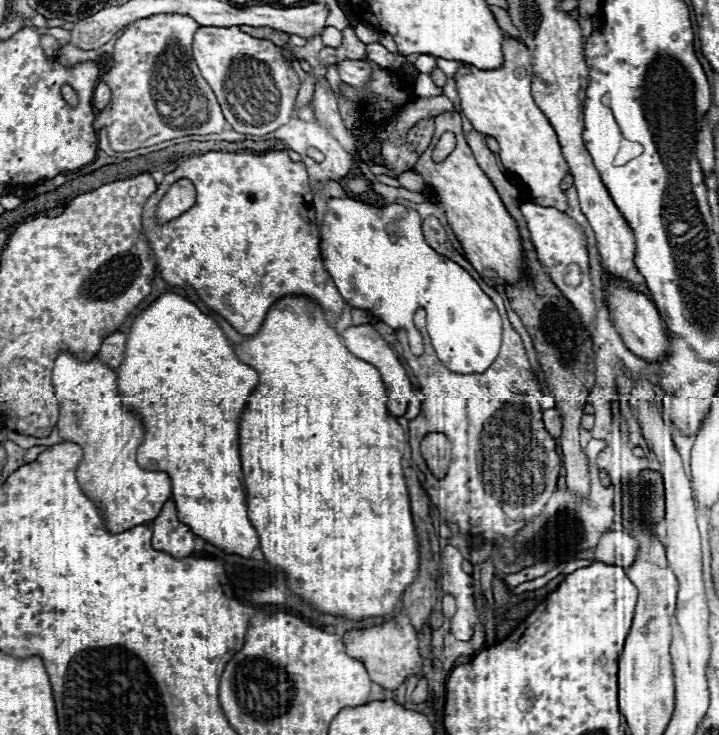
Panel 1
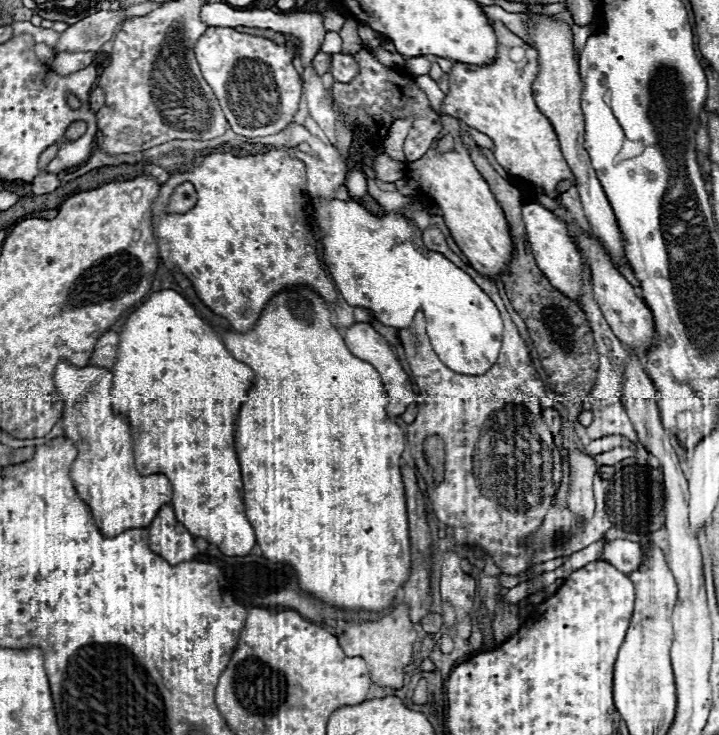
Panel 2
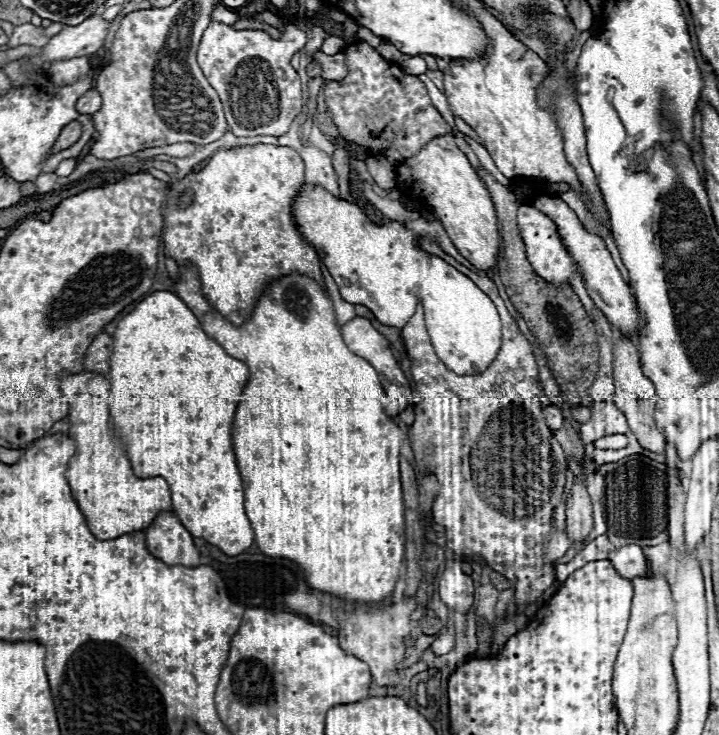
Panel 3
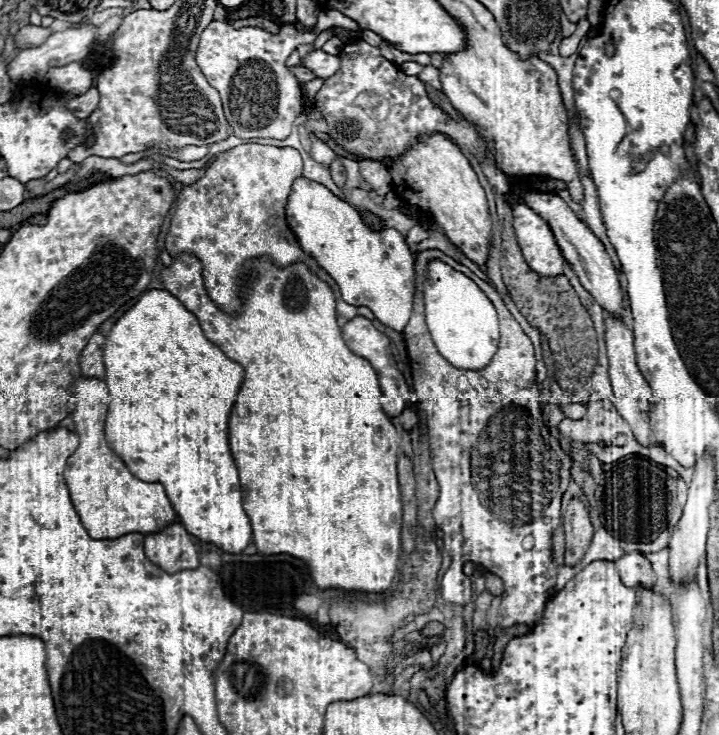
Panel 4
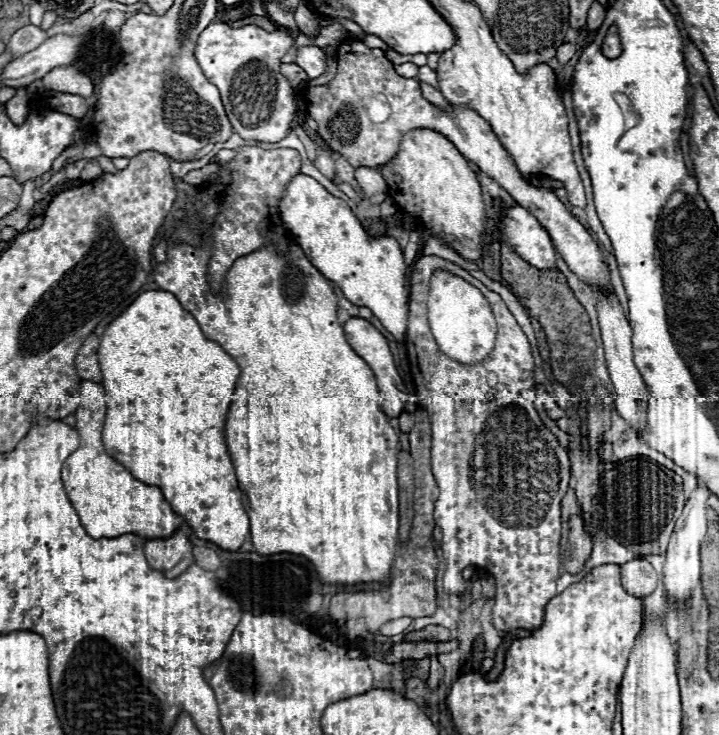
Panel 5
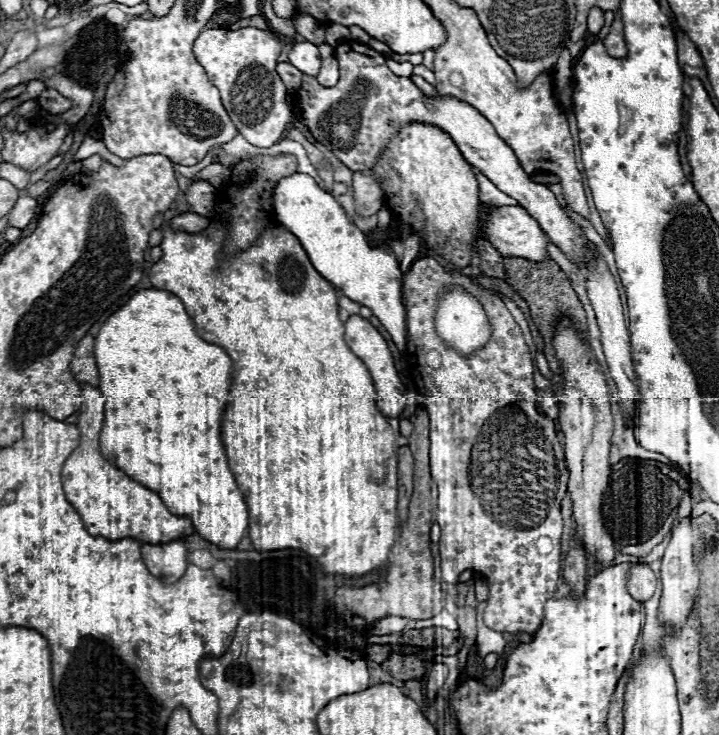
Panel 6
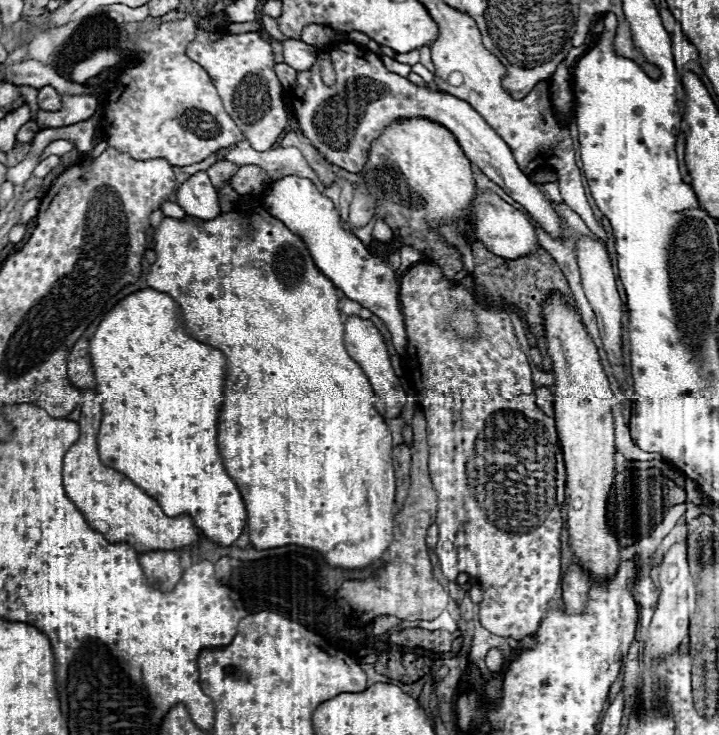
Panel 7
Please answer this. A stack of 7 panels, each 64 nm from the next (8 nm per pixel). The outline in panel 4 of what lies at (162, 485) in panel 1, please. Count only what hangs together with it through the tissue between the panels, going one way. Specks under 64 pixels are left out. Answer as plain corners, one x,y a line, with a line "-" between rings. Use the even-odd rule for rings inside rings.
80,378
72,384
72,394
76,400
74,432
80,436
78,450
68,458
64,468
66,486
74,502
76,512
88,534
96,540
102,538
120,538
124,534
140,532
154,534
178,522
176,512
164,492
164,486
158,482
142,482
132,476
126,464
108,448
104,438
104,420
108,412
108,388
104,380

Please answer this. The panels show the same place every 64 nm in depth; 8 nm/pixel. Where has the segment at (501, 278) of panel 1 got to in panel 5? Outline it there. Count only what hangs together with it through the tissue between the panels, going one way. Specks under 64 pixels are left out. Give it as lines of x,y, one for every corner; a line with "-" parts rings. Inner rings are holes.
416,128
402,136
398,152
380,166
380,172
384,174
384,180
388,182
388,194
390,198
400,206
400,210
406,216
420,218
428,234
440,234
436,238
444,240
450,248
454,248
464,260
478,260
482,256
482,234
486,230
486,214
484,214
484,202
482,192
476,174
472,172
468,160
456,150
456,146
444,138
436,130
428,128

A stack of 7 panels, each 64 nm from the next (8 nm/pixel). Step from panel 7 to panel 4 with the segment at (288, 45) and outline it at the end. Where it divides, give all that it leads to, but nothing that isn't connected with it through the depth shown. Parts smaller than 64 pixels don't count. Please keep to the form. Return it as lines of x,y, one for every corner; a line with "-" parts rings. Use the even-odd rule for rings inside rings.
314,48
314,50
310,50
306,54
302,66
308,68
310,72
314,72
314,76
326,80
326,78
330,78
330,76
334,76
338,72
340,58
338,56
330,56
324,50
320,50
320,48

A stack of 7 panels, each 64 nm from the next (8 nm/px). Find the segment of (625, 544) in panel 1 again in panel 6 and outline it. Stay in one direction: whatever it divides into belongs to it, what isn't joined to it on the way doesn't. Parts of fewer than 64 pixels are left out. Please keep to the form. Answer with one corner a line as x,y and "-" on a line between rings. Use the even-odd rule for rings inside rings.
632,564
628,574
628,592
638,602
646,602
652,598
654,590
658,586
658,578
650,570
648,564

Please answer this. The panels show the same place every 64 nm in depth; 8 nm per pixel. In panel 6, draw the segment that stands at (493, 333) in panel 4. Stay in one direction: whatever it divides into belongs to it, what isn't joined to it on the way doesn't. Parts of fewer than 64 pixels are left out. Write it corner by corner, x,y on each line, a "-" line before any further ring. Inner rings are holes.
458,288
440,298
436,330
448,346
462,354
470,354
490,340
490,326
480,302

